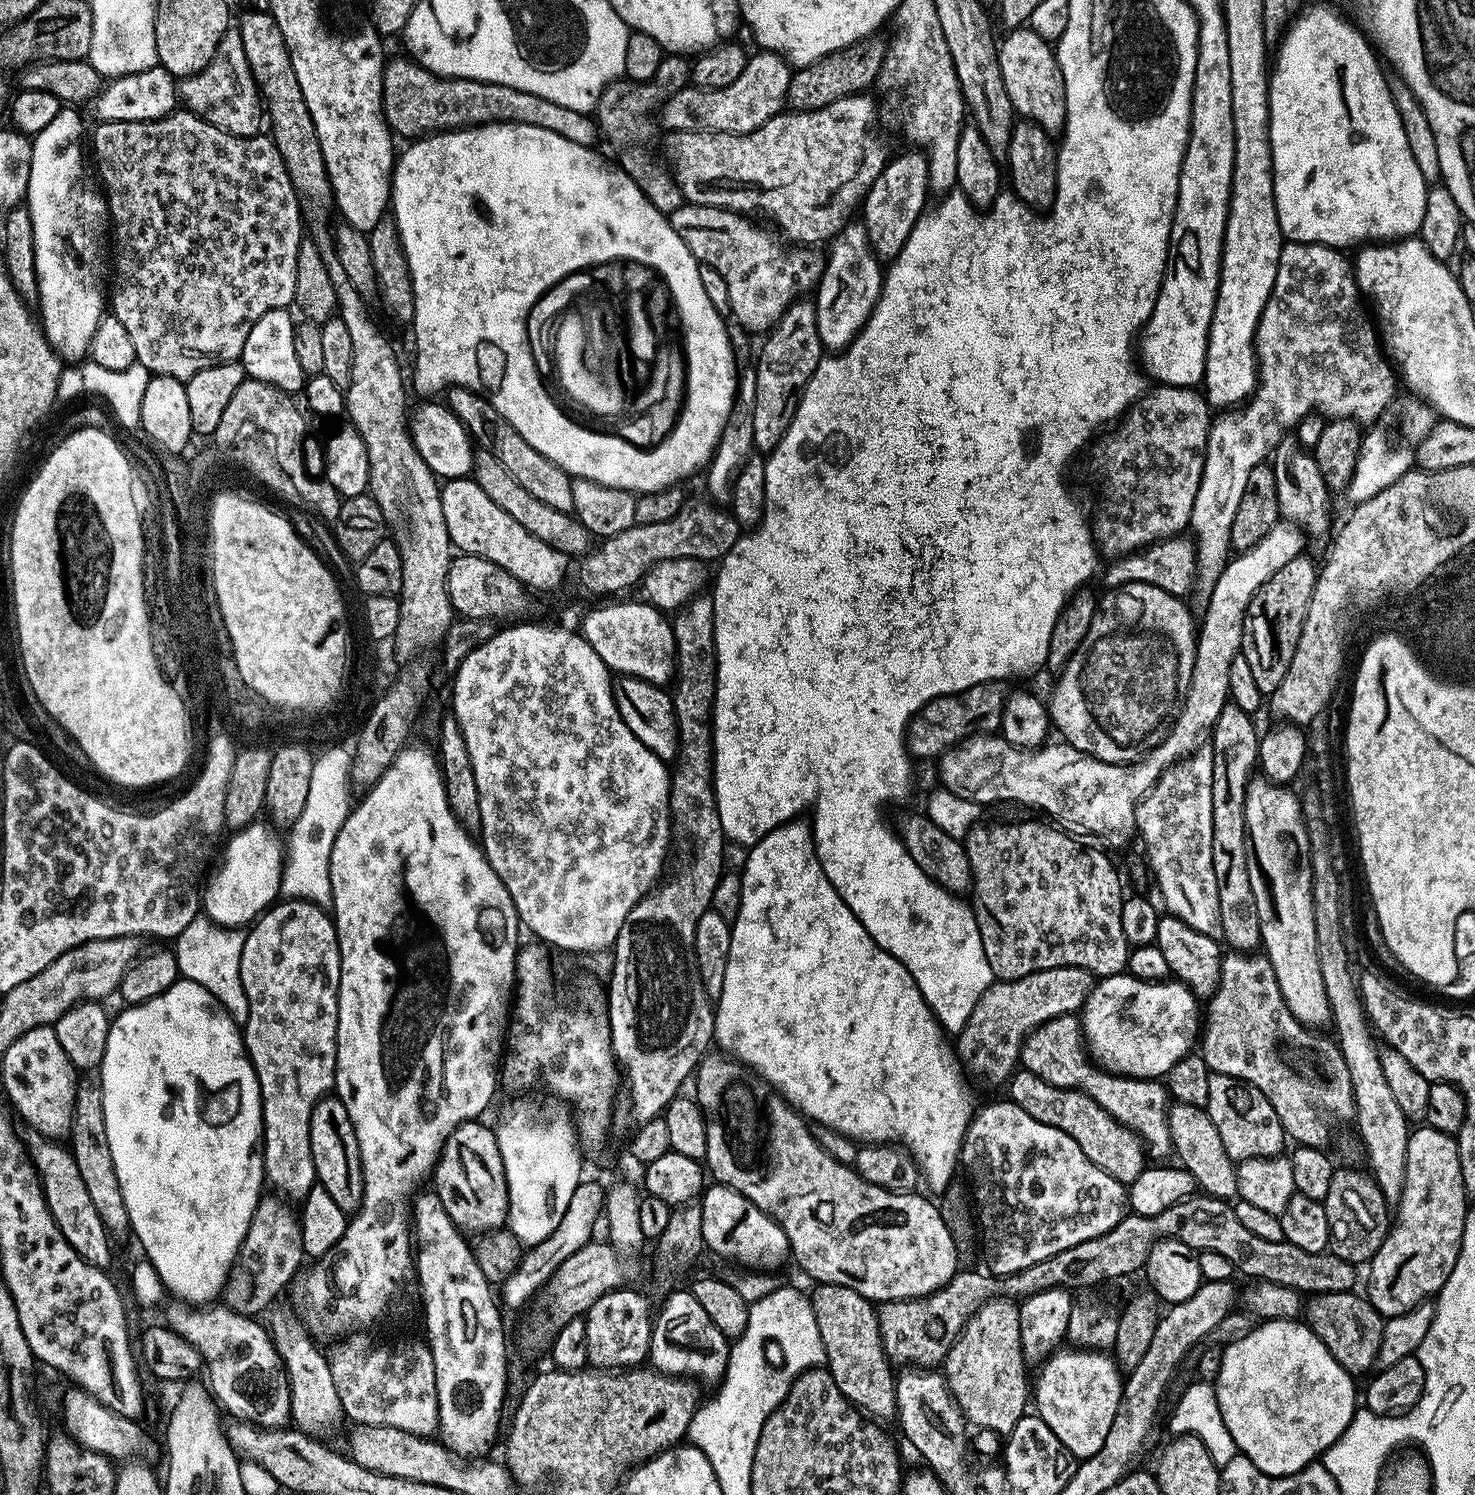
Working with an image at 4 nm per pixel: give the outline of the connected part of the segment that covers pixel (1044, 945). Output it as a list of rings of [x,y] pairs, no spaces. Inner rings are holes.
[[[1020,820],[1017,824],[984,824],[977,823],[968,831],[963,841],[964,851],[968,853],[968,870],[970,873],[970,888],[980,899],[980,905],[975,905],[974,911],[978,930],[982,934],[982,946],[986,950],[986,962],[990,962],[990,970],[996,980],[1017,980],[1042,970],[1051,968],[1084,968],[1096,978],[1121,975],[1128,967],[1130,945],[1126,934],[1122,934],[1122,906],[1126,892],[1120,889],[1120,876],[1112,865],[1112,860],[1104,852],[1096,848],[1083,848],[1075,835],[1069,835],[1059,826],[1039,824],[1036,820]]]

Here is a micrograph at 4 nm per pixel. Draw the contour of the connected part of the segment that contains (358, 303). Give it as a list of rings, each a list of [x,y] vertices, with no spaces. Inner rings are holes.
[[[320,232],[314,236],[314,243],[320,250],[320,257],[324,260],[324,266],[330,276],[330,282],[336,291],[336,307],[342,322],[346,322],[346,330],[350,334],[350,343],[354,346],[354,362],[350,370],[348,387],[346,389],[346,416],[351,427],[358,430],[362,442],[366,448],[368,456],[416,456],[420,453],[414,445],[409,429],[406,427],[406,408],[404,412],[404,376],[400,373],[400,364],[396,361],[396,352],[392,349],[392,344],[380,333],[378,325],[372,321],[372,316],[368,313],[365,297],[354,290],[350,278],[346,278],[346,270],[342,268],[342,262],[336,249],[332,236],[328,232]]]

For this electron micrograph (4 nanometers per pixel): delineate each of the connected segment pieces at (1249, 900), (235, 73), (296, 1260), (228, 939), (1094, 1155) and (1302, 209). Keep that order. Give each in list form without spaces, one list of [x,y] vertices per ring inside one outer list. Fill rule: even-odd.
[[[1227,703],[1222,710],[1222,714],[1218,714],[1214,723],[1214,732],[1210,747],[1212,750],[1212,757],[1214,758],[1214,770],[1212,771],[1212,861],[1214,862],[1214,878],[1218,882],[1218,906],[1220,907],[1220,917],[1222,918],[1222,930],[1224,931],[1222,940],[1225,945],[1229,944],[1229,949],[1235,950],[1240,954],[1252,954],[1261,947],[1260,942],[1260,923],[1258,922],[1258,910],[1254,902],[1254,890],[1250,890],[1250,874],[1248,873],[1248,849],[1250,847],[1248,842],[1248,827],[1246,826],[1246,814],[1244,807],[1246,806],[1246,790],[1248,789],[1248,782],[1253,775],[1252,763],[1258,760],[1258,731],[1252,725],[1253,717],[1249,713],[1243,712],[1237,704]]]
[[[229,26],[224,31],[214,58],[201,72],[179,81],[178,96],[183,107],[192,115],[201,116],[224,132],[235,136],[254,136],[261,131],[262,97],[252,76],[250,62],[246,62],[246,50],[242,46],[239,27]]]
[[[265,1195],[254,1210],[238,1260],[248,1271],[248,1297],[244,1304],[236,1304],[234,1311],[243,1316],[259,1317],[259,1312],[275,1300],[276,1294],[291,1280],[300,1263],[306,1260],[297,1213],[291,1212],[282,1201]]]
[[[201,914],[174,940],[174,955],[180,967],[180,976],[185,980],[198,982],[198,986],[210,990],[210,994],[214,994],[218,1003],[241,1026],[248,1020],[248,999],[240,977],[244,938],[245,933],[239,927],[216,924]]]
[[[1023,1070],[1017,1071],[1011,1077],[1011,1084],[1011,1103],[1022,1106],[1022,1110],[1026,1110],[1026,1114],[1030,1114],[1030,1118],[1070,1134],[1070,1138],[1074,1138],[1074,1142],[1078,1142],[1078,1146],[1082,1146],[1082,1154],[1086,1154],[1086,1158],[1090,1158],[1090,1162],[1094,1162],[1094,1166],[1106,1170],[1106,1174],[1110,1174],[1119,1184],[1125,1186],[1131,1186],[1138,1178],[1136,1172],[1138,1168],[1130,1166],[1138,1160],[1134,1154],[1130,1156],[1130,1146],[1134,1146],[1134,1144],[1126,1144],[1122,1138],[1118,1138],[1118,1126],[1114,1126],[1114,1122],[1102,1120],[1102,1114],[1100,1114],[1102,1110],[1096,1110],[1092,1106],[1093,1097],[1091,1095],[1082,1098],[1082,1091],[1079,1090],[1075,1094],[1060,1094],[1060,1088],[1058,1094],[1054,1094],[1054,1090],[1050,1090],[1050,1086],[1044,1088],[1042,1082],[1038,1084],[1038,1078],[1032,1078],[1032,1072]]]
[[[1316,8],[1303,16],[1304,13],[1287,31],[1278,50],[1280,54],[1277,58],[1275,55],[1274,67],[1268,81],[1268,137],[1272,143],[1272,181],[1281,237],[1297,244],[1327,244],[1337,250],[1347,249],[1347,244],[1360,246],[1365,242],[1399,242],[1415,237],[1426,214],[1429,185],[1422,178],[1422,170],[1418,170],[1418,162],[1414,162],[1414,154],[1410,154],[1410,146],[1406,143],[1406,130],[1402,130],[1402,118],[1398,118],[1394,98],[1388,89],[1388,76],[1380,69],[1381,61],[1373,45],[1355,23],[1347,24],[1342,17],[1335,16],[1324,8]]]

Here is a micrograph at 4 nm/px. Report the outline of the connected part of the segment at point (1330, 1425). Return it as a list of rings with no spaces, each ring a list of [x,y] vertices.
[[[1292,1318],[1287,1320],[1265,1320],[1257,1323],[1257,1328],[1255,1326],[1249,1327],[1243,1334],[1223,1345],[1221,1352],[1224,1353],[1218,1356],[1218,1367],[1214,1372],[1214,1387],[1218,1398],[1218,1406],[1222,1410],[1226,1430],[1230,1430],[1230,1438],[1234,1438],[1239,1455],[1250,1458],[1250,1462],[1254,1462],[1254,1466],[1258,1466],[1258,1470],[1262,1470],[1271,1476],[1289,1476],[1295,1472],[1301,1472],[1306,1465],[1313,1463],[1317,1457],[1328,1451],[1329,1446],[1344,1433],[1346,1426],[1350,1426],[1352,1417],[1358,1411],[1358,1405],[1356,1405],[1356,1400],[1358,1404],[1358,1388],[1356,1392],[1356,1384],[1352,1381],[1355,1380],[1353,1373],[1346,1371],[1337,1362],[1334,1354],[1330,1354],[1330,1350],[1326,1350],[1324,1343],[1314,1335],[1307,1323],[1295,1324],[1296,1322]]]

